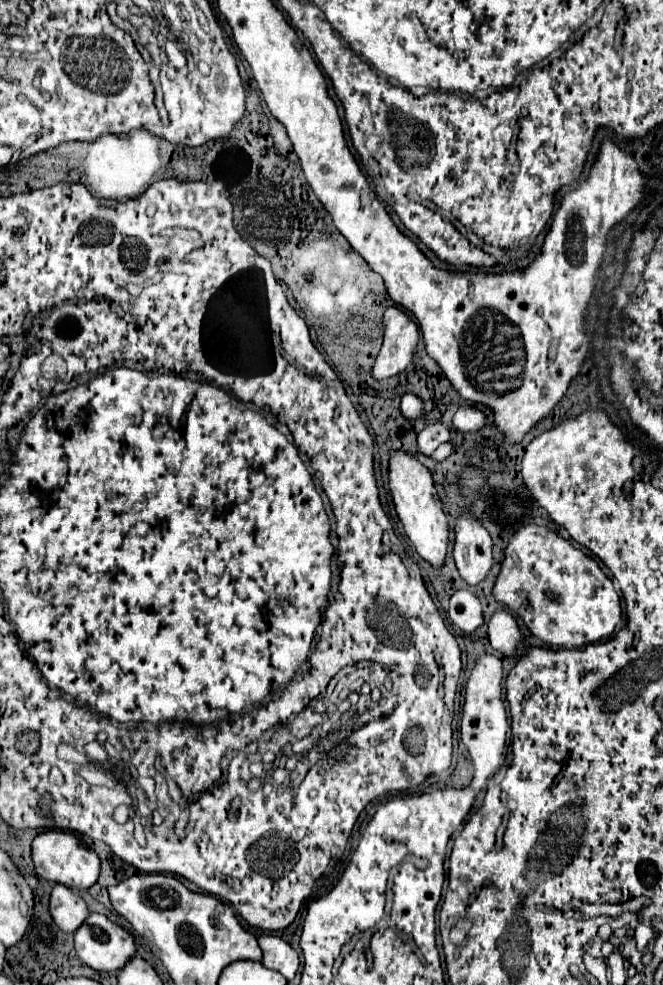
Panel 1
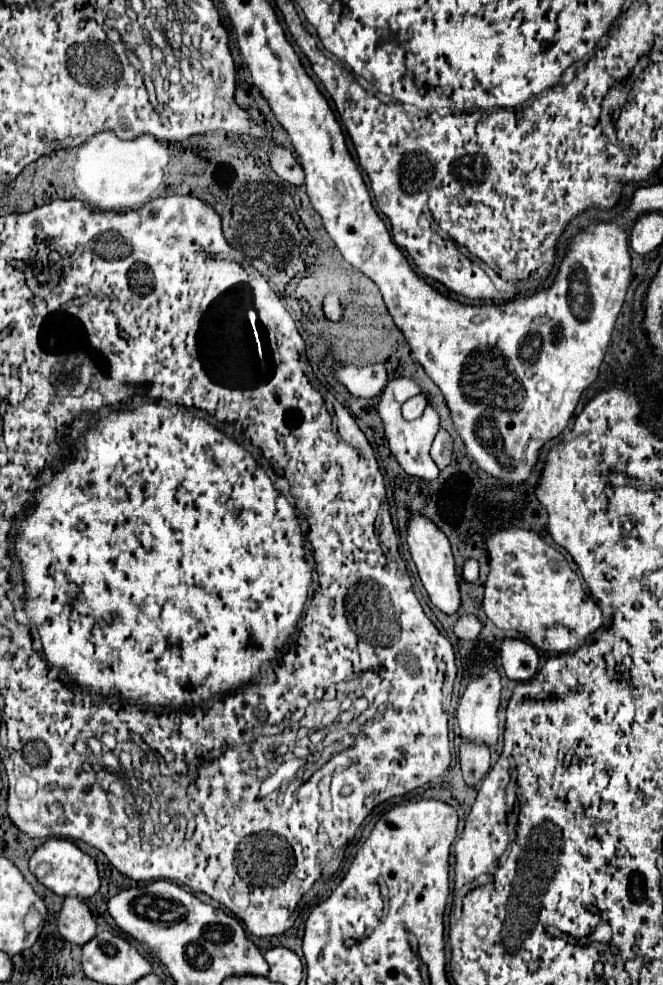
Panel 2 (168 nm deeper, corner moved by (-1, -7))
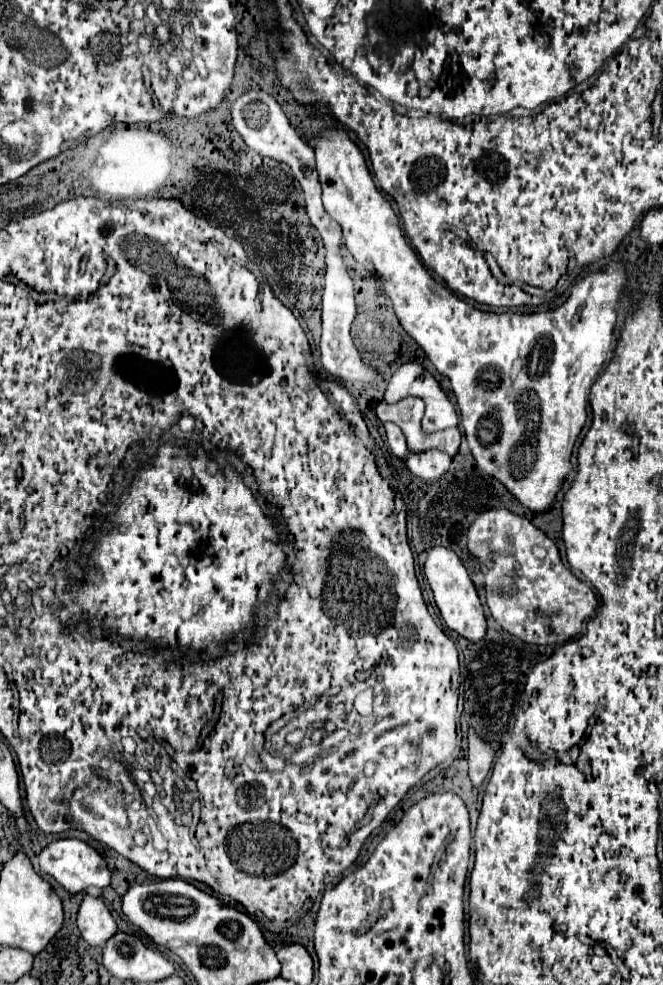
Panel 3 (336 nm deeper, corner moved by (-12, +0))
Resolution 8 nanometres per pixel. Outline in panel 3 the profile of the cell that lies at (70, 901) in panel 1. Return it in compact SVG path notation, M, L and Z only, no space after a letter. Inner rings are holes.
M86 894L82 904L80 904L76 926L82 934L82 938L90 946L106 944L106 940L110 936L114 936L118 930L114 918L110 916L110 910L106 908L106 904L100 898L90 896L90 894Z

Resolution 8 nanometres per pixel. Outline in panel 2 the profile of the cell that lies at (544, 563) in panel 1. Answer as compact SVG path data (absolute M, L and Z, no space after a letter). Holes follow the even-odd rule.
M499 529L485 539L489 575L483 611L503 631L521 633L535 649L567 653L603 625L601 607L583 591L579 577L563 555L549 547L535 531Z

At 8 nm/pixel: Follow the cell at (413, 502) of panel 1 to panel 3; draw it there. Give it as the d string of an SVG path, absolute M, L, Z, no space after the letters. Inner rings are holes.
M432 546L424 564L424 574L430 582L430 588L434 592L434 600L436 606L444 618L444 624L458 632L460 636L478 642L484 638L486 634L486 618L484 618L484 610L478 598L478 592L468 576L468 570L464 568L462 560L458 558L458 554L446 546Z

